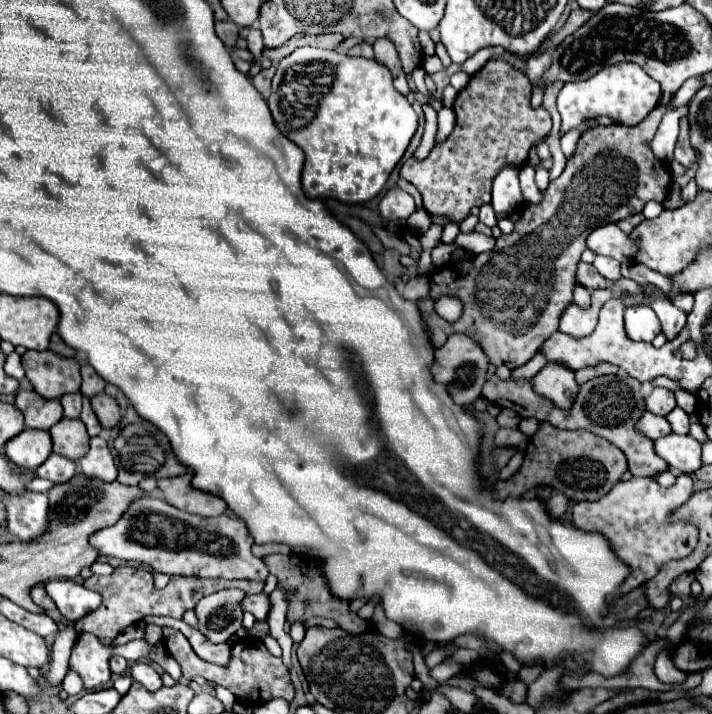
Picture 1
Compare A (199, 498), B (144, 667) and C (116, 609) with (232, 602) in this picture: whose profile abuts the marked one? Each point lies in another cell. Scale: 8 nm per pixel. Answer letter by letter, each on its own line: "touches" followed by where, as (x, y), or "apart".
A: apart
B: apart
C: touches (203, 597)

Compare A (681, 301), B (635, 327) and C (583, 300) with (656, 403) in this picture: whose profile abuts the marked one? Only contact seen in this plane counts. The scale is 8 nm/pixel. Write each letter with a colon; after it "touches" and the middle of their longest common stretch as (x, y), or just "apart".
A: apart
B: apart
C: apart

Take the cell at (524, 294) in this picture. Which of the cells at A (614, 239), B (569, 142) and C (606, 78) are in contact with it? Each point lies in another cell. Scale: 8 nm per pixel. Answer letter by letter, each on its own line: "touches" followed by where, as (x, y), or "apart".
A: touches (596, 228)
B: touches (575, 147)
C: touches (627, 124)

